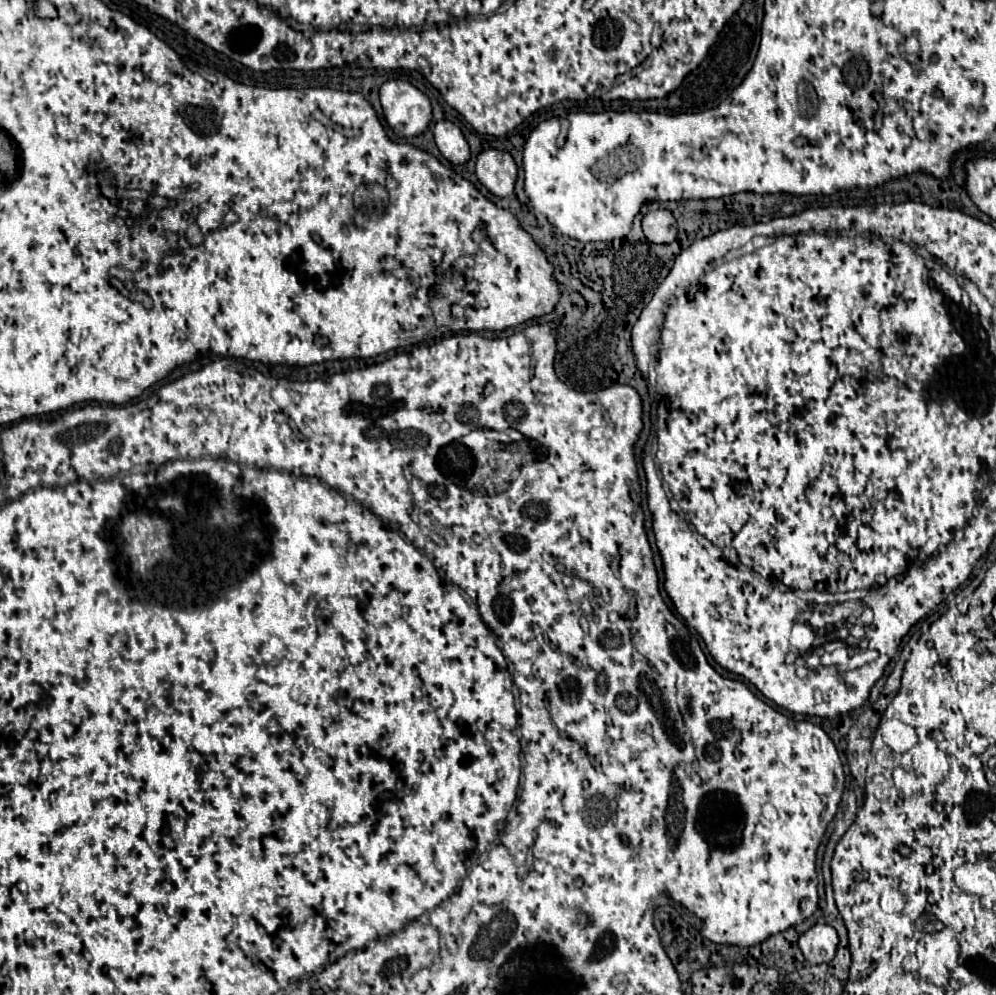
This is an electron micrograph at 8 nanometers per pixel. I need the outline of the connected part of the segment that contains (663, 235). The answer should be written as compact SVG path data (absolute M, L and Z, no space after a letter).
M666 209L646 213L642 219L642 229L650 243L672 243L678 233L676 219Z

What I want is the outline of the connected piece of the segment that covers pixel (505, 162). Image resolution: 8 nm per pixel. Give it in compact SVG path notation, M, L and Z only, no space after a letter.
M486 149L478 155L476 177L496 197L508 197L514 191L518 167L510 153Z

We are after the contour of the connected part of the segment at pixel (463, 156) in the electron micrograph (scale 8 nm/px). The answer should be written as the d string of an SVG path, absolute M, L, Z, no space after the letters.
M438 121L434 125L434 141L442 157L454 165L464 165L470 159L470 149L462 131L450 121Z

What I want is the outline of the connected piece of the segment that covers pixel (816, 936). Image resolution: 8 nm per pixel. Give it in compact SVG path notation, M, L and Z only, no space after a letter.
M826 923L814 925L798 941L798 945L800 945L800 949L802 949L802 953L810 965L830 963L836 955L838 943L840 941L838 941L836 929L832 925L826 925Z

